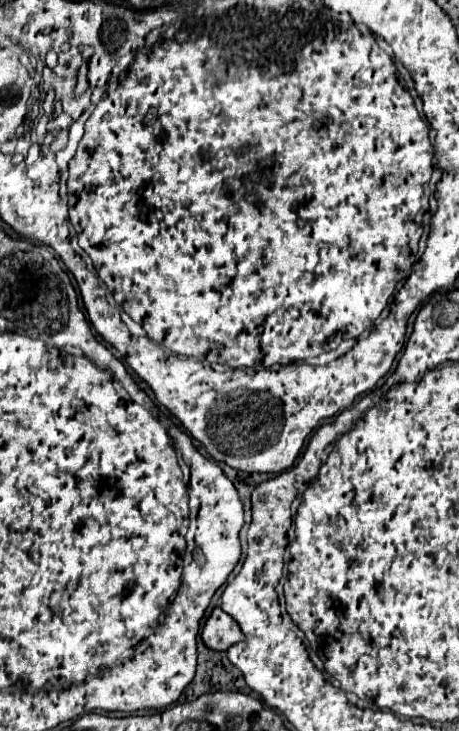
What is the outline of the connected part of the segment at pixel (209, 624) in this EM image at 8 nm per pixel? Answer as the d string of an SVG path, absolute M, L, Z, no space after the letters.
M216 607L206 621L206 627L202 629L202 641L212 651L228 651L232 645L240 643L244 639L238 623L224 613L220 607Z

